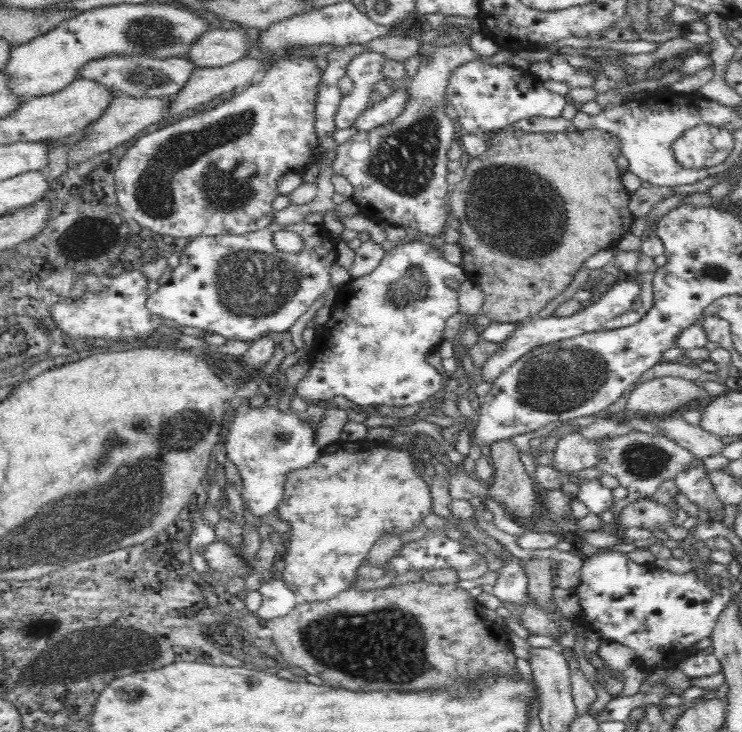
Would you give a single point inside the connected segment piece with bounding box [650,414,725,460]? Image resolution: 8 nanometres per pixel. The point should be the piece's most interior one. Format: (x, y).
(703, 444)

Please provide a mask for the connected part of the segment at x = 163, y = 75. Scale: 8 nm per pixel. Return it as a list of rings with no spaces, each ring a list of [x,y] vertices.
[[[118,56],[96,58],[78,70],[78,78],[98,81],[118,94],[131,97],[169,97],[178,94],[198,66],[187,57],[150,58],[146,56]]]

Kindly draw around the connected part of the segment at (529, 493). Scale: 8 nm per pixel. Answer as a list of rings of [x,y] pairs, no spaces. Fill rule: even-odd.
[[[511,439],[496,440],[491,443],[490,462],[494,467],[493,483],[487,485],[486,496],[492,497],[500,506],[504,506],[513,514],[512,519],[521,524],[530,524],[534,512],[539,511],[538,489],[532,478],[526,473],[520,461],[518,448]]]

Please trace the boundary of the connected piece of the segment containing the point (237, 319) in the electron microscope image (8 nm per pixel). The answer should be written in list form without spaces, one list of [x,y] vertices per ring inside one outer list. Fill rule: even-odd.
[[[270,223],[266,228],[248,234],[220,234],[199,236],[185,246],[179,256],[180,264],[173,270],[170,280],[160,285],[147,298],[148,310],[154,317],[168,318],[180,326],[194,326],[227,339],[258,340],[270,332],[286,332],[308,308],[330,288],[330,270],[336,262],[335,236],[323,223],[278,225]],[[292,230],[304,241],[304,248],[296,254],[282,252],[274,245],[274,232]]]

